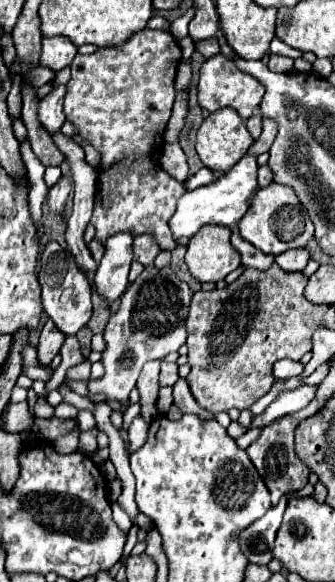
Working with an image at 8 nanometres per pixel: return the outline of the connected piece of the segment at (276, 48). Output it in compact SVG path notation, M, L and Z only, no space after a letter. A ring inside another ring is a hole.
M274 37L270 44L270 53L277 54L282 56L292 57L292 59L298 59L298 57L302 57L302 53L298 51L298 49L292 49L292 47L288 47L288 45L284 45L278 37Z

